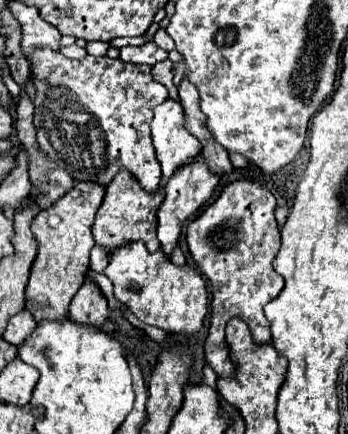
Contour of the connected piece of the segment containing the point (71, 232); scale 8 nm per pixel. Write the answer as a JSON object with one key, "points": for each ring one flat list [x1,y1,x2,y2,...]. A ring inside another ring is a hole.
{"points":[[76,183,74,191,64,195,50,209,40,211,32,221,32,233,38,241,38,255,32,263,30,279,26,285,26,305,36,323,68,319,68,307,78,289,82,287,88,271,90,249,94,247,92,223,104,199,104,189,96,183]]}

